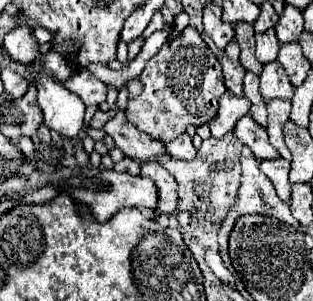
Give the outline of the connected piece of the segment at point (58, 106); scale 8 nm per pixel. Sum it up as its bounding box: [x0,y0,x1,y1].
[27,64,85,138]

